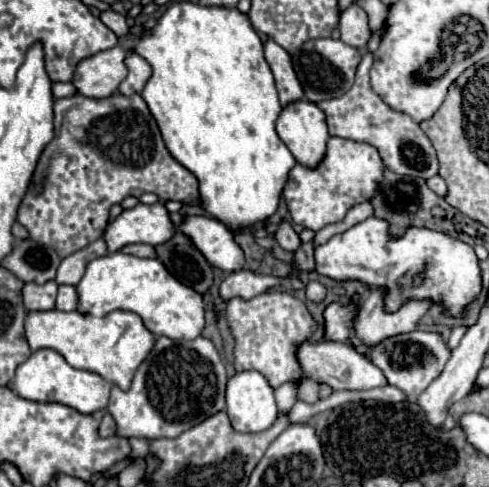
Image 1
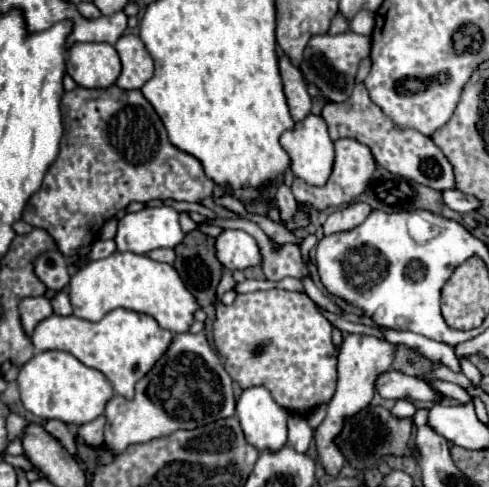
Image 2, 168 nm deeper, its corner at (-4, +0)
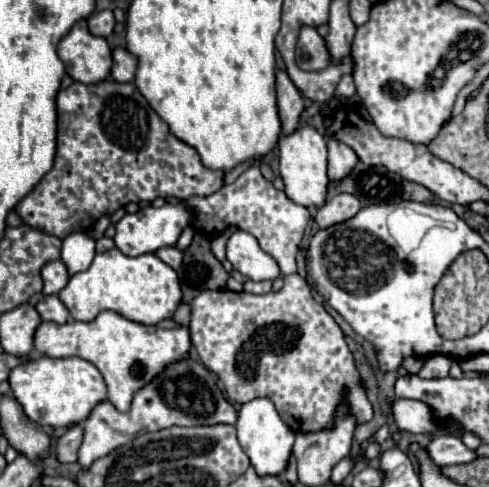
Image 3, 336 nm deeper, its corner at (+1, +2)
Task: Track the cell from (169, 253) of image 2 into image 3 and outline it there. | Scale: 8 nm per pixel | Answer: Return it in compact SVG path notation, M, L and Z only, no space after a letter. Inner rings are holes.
M167 246L167 248L159 248L157 252L155 252L165 264L169 264L171 268L179 268L179 264L181 264L181 258L183 258L183 254L181 254L181 250L177 250L175 246Z

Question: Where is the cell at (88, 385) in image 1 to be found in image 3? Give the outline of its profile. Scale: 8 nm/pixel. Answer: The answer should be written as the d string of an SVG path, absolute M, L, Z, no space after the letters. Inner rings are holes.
M35 356L27 362L21 362L11 370L9 384L15 400L23 406L29 420L39 426L67 428L71 424L85 422L91 410L107 398L107 386L101 372L87 360L71 356L71 358L49 358Z

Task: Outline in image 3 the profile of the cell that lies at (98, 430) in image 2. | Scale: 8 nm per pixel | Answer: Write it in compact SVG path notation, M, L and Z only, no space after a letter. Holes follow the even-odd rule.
M71 426L57 442L57 450L55 456L59 458L59 462L75 462L77 460L77 452L79 446L83 442L83 426Z

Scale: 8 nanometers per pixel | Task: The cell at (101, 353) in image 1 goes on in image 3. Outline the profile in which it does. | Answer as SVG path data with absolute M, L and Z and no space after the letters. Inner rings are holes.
M113 310L101 312L91 322L79 322L79 320L69 320L65 324L41 322L35 330L33 342L37 354L45 354L51 358L79 356L89 360L103 374L109 390L109 400L121 412L129 410L131 398L139 388L149 384L167 364L189 356L191 348L187 326L175 330L163 330L157 326L147 326L127 320L125 316Z

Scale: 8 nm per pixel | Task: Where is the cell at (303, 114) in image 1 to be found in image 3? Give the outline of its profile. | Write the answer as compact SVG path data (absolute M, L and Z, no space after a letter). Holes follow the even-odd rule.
M301 126L279 138L279 174L285 182L285 194L301 206L321 206L325 202L327 178L327 144L315 126Z

